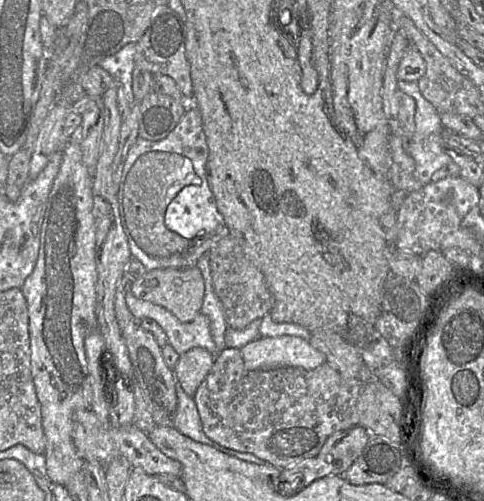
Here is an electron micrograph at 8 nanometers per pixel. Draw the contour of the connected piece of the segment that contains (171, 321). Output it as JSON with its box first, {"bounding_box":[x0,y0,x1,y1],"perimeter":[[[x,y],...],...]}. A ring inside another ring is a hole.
{"bounding_box":[125,288,219,357],"perimeter":[[[129,288],[125,301],[137,321],[144,318],[156,321],[167,336],[167,343],[180,356],[192,348],[204,348],[214,357],[219,353],[210,333],[209,319],[201,312],[191,322],[183,323],[165,308],[136,298]]]}

